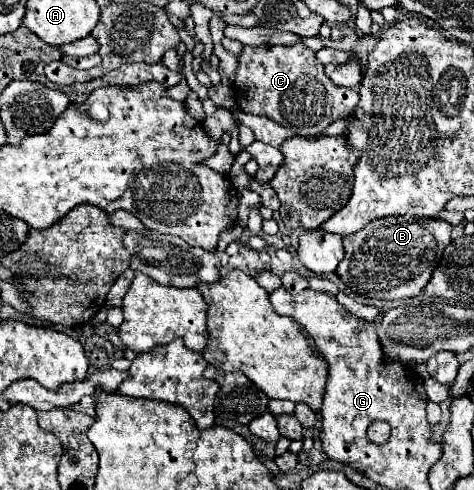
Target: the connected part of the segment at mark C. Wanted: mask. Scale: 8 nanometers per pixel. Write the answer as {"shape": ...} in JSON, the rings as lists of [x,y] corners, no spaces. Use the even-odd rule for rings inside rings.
{"shape":[[[301,41],[291,47],[245,45],[237,59],[239,69],[233,83],[237,105],[245,113],[265,115],[301,137],[319,135],[329,123],[347,117],[359,101],[359,93],[355,89],[339,87],[325,75],[315,53]]]}

